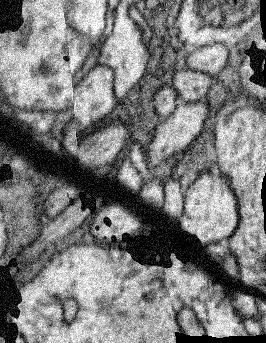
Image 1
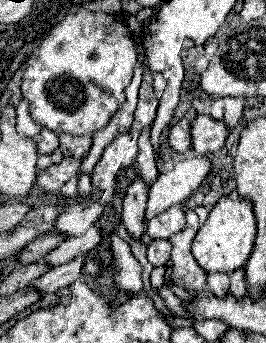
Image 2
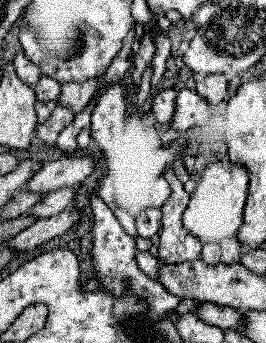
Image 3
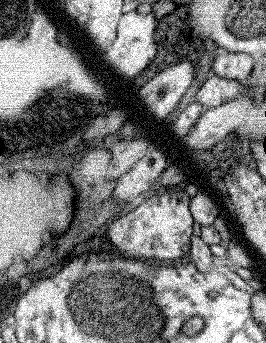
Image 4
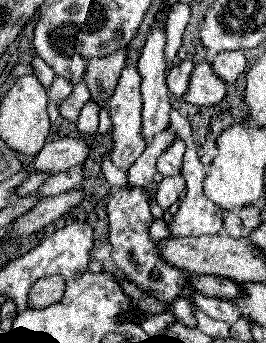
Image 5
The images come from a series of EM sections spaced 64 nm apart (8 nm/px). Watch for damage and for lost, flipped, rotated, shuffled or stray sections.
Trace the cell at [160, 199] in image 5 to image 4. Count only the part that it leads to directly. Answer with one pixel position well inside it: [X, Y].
[210, 236]

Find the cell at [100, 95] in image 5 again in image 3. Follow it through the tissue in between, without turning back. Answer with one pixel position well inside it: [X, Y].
[75, 97]

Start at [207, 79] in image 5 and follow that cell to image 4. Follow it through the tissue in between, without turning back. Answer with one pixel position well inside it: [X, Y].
[217, 92]

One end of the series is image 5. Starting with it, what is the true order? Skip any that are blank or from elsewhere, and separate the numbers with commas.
5, 3, 2, 1, 4

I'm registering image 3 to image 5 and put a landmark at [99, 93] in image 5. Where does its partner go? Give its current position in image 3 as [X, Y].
[80, 119]

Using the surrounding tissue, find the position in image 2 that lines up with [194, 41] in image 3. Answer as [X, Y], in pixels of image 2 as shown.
[205, 65]

